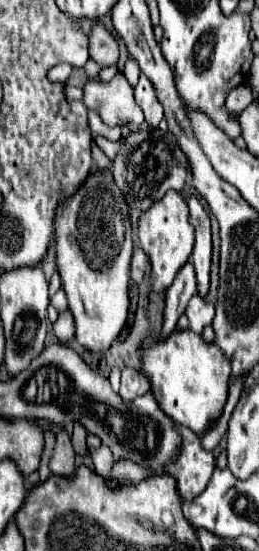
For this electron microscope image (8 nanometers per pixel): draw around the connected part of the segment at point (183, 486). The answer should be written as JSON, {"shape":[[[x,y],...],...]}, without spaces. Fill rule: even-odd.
{"shape":[[[177,426],[177,430],[183,438],[181,454],[179,454],[177,462],[171,464],[165,472],[169,472],[171,476],[177,478],[179,494],[183,496],[183,500],[191,500],[199,492],[205,490],[205,486],[215,470],[215,458],[211,452],[201,448],[199,436],[195,432],[191,432],[185,426]]]}

